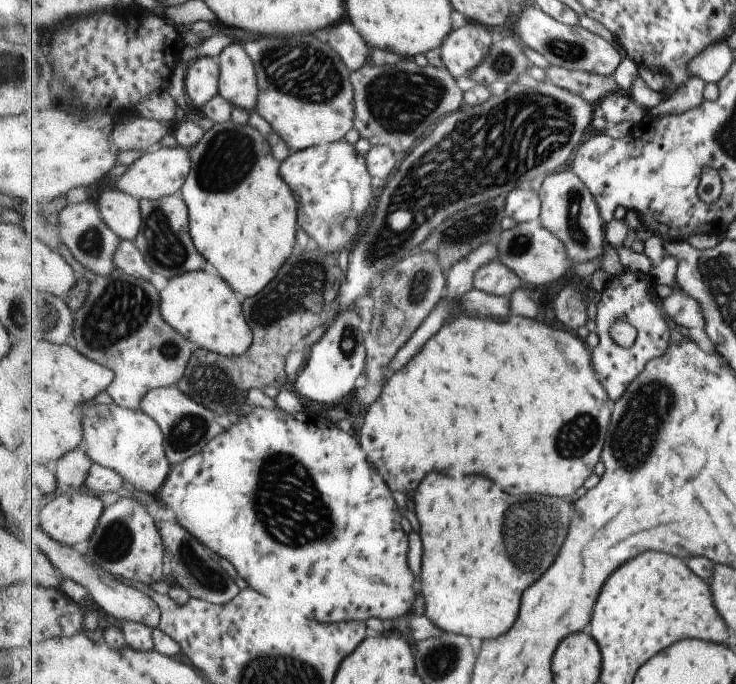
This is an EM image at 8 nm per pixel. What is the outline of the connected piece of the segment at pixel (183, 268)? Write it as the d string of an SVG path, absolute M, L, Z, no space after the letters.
M181 193L156 200L141 199L140 204L142 207L142 222L140 234L134 244L143 254L153 273L171 280L192 271L210 268L207 260L203 258L203 255L196 248L196 244L193 243L190 234L190 211Z

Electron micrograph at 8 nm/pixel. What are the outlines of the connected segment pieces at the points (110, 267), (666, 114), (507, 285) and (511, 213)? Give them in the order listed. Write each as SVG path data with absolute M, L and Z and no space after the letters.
M90 198L81 204L68 204L64 211L60 213L57 228L65 248L73 253L74 258L88 270L102 276L108 276L117 269L116 263L113 263L113 258L116 257L116 251L120 249L122 240L104 222L99 204L93 202Z
M698 76L689 78L689 82L685 86L681 86L681 90L677 90L677 94L673 94L669 100L662 100L648 112L657 118L669 118L697 109L697 106L704 105L703 92L705 92L706 84L707 82Z
M499 259L481 266L473 276L473 286L489 295L510 296L525 283Z
M518 187L506 196L506 216L518 224L540 219L542 212L541 196L538 190Z

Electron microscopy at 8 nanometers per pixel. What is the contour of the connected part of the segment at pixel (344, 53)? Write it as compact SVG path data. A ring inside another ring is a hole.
M341 22L331 28L329 44L339 52L339 56L351 71L359 70L370 62L373 49L361 38L361 34L357 32L357 28L353 28L351 22Z

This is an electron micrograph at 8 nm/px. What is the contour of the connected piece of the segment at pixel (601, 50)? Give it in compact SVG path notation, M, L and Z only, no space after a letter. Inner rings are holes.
M540 7L526 8L517 22L516 36L522 44L541 54L551 65L572 71L586 71L613 77L621 66L623 58L619 50L605 38L591 34L589 30L576 25L570 26L558 22Z

